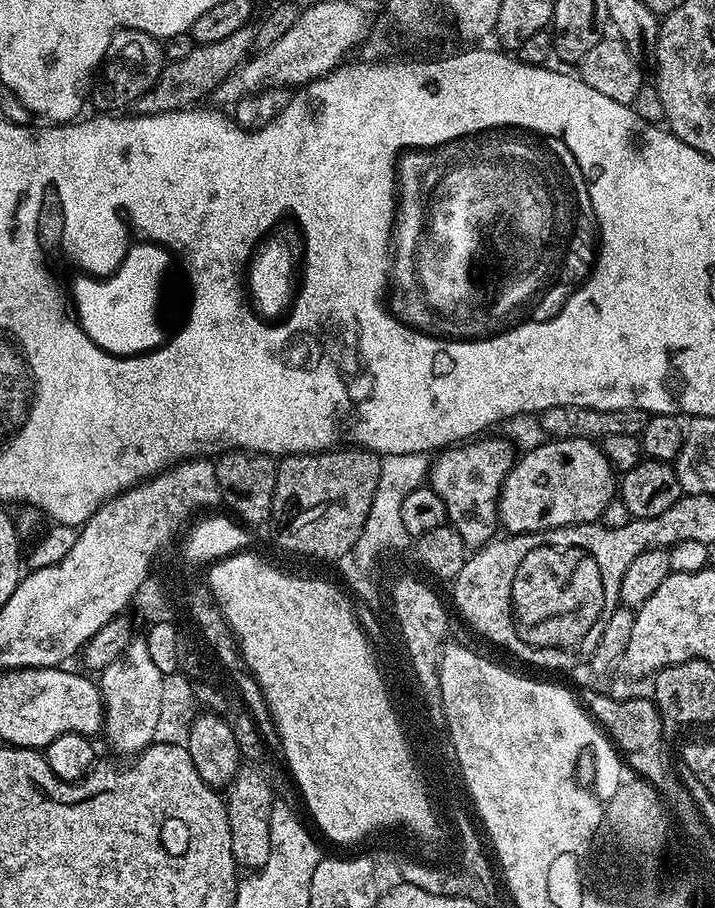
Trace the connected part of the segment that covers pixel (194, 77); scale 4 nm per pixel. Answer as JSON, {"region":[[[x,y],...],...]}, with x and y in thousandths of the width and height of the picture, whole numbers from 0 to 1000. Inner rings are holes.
{"region":[[[343,29],[327,33],[327,37],[320,37],[317,42],[310,42],[310,46],[274,48],[266,55],[266,59],[260,59],[260,64],[234,67],[227,81],[221,81],[221,90],[215,90],[215,95],[210,95],[210,99],[204,99],[204,104],[199,104],[199,108],[190,110],[189,127],[214,128],[248,123],[290,111],[285,109],[290,106],[295,107],[302,98],[310,95],[310,90],[316,90],[316,86],[348,65],[357,46],[357,30]]]}

